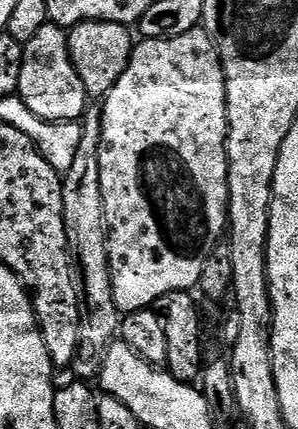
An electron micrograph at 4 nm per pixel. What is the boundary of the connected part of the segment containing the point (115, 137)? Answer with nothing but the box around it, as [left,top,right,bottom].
[98,26,230,316]

